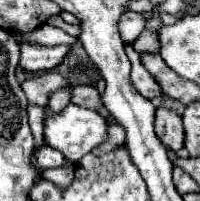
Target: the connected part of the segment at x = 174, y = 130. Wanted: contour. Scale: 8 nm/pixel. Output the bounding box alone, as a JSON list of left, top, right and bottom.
[156,109,184,151]

